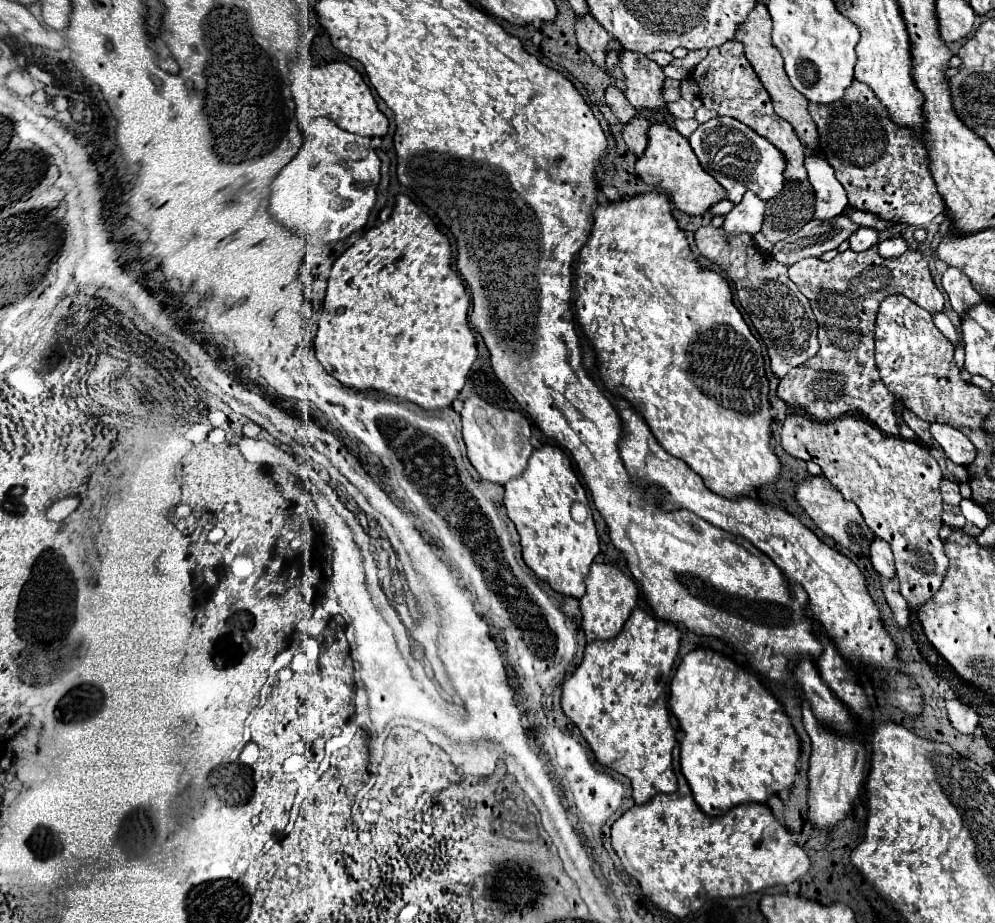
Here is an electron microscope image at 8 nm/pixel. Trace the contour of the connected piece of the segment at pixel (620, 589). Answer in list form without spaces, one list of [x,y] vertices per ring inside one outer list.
[[[592,563],[590,575],[586,577],[586,595],[580,599],[580,611],[582,611],[582,627],[586,633],[586,639],[610,639],[616,637],[622,631],[622,625],[630,617],[632,609],[638,601],[638,587],[636,583],[608,563]]]

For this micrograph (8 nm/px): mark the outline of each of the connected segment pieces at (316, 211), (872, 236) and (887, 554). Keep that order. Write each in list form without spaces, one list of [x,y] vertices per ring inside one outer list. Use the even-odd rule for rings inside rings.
[[[326,117],[302,121],[300,129],[304,133],[304,145],[300,147],[296,157],[272,181],[268,211],[276,221],[280,221],[282,225],[300,233],[302,237],[306,237],[306,233],[310,233],[312,237],[316,237],[324,243],[340,241],[340,239],[348,237],[350,233],[364,227],[364,223],[370,215],[370,209],[376,203],[376,185],[380,181],[380,159],[378,159],[376,151],[372,149],[368,137],[348,133],[348,131],[340,129],[334,121],[328,121]]]
[[[858,229],[856,233],[852,233],[852,237],[848,239],[850,249],[860,253],[860,251],[868,251],[872,245],[878,243],[878,233],[874,229]]]
[[[874,537],[872,545],[870,545],[870,561],[872,561],[872,567],[886,579],[890,579],[894,575],[894,559],[892,559],[892,551],[890,551],[890,545],[880,539],[880,537]]]

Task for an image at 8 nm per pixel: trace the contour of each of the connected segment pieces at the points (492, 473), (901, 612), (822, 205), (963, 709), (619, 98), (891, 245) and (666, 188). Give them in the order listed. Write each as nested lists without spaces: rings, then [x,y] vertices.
[[[474,395],[464,401],[464,409],[460,415],[462,437],[468,447],[468,459],[482,479],[504,485],[526,469],[534,447],[530,445],[530,423],[520,411],[498,409]]]
[[[894,575],[890,581],[886,581],[886,585],[884,585],[884,597],[886,597],[886,603],[890,605],[890,609],[892,609],[892,613],[894,613],[894,619],[898,621],[898,625],[900,625],[900,627],[906,627],[906,625],[908,625],[908,615],[910,615],[910,611],[908,611],[908,605],[906,605],[906,601],[904,601],[904,597],[900,595],[896,575]]]
[[[810,151],[806,155],[806,169],[808,169],[808,179],[816,193],[814,219],[826,221],[840,215],[848,205],[848,199],[844,187],[834,177],[834,169],[828,165],[828,161],[822,155],[814,155]]]
[[[958,699],[946,701],[946,711],[952,727],[962,735],[972,735],[978,727],[978,713]]]
[[[610,85],[606,89],[606,97],[604,97],[606,105],[612,109],[612,113],[616,115],[616,119],[626,125],[634,115],[636,115],[636,109],[628,103],[628,99],[624,97],[624,93],[620,93],[614,85]]]
[[[894,237],[894,239],[886,239],[886,241],[880,241],[878,243],[878,251],[880,251],[880,257],[884,259],[890,259],[890,257],[898,257],[902,253],[908,251],[908,245],[902,237]]]
[[[656,123],[656,125],[650,125],[648,135],[650,135],[648,147],[644,155],[636,161],[636,173],[642,177],[646,185],[656,185],[656,189],[668,193],[668,197],[672,199],[678,211],[686,215],[702,215],[712,205],[716,205],[726,197],[724,187],[720,187],[716,179],[712,179],[712,175],[708,175],[700,167],[688,139],[682,137],[676,129]]]

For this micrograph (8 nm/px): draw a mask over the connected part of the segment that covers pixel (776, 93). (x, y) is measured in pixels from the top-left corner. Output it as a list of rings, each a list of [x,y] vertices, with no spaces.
[[[756,5],[752,9],[752,13],[748,15],[748,19],[740,25],[738,33],[736,33],[736,39],[742,41],[744,45],[744,53],[746,53],[746,59],[750,61],[752,69],[758,73],[764,89],[768,91],[770,99],[772,99],[772,105],[774,105],[774,111],[784,119],[788,121],[798,139],[810,149],[810,151],[818,151],[818,131],[816,131],[816,123],[812,121],[810,113],[808,113],[808,101],[804,101],[804,97],[800,97],[800,93],[796,93],[796,89],[792,89],[792,83],[788,81],[788,75],[784,73],[784,63],[782,63],[782,55],[780,51],[774,49],[772,41],[770,41],[770,31],[772,31],[772,19],[766,11],[766,5]]]

